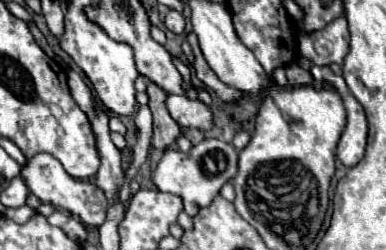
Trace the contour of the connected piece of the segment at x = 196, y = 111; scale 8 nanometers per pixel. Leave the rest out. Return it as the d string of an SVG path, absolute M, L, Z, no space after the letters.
M169 95L167 109L181 127L199 131L211 131L215 127L211 107L199 99L189 99L185 95Z

